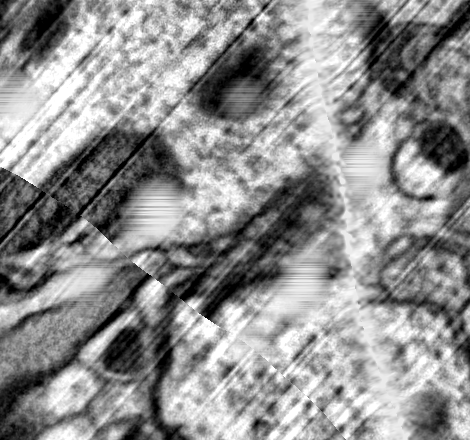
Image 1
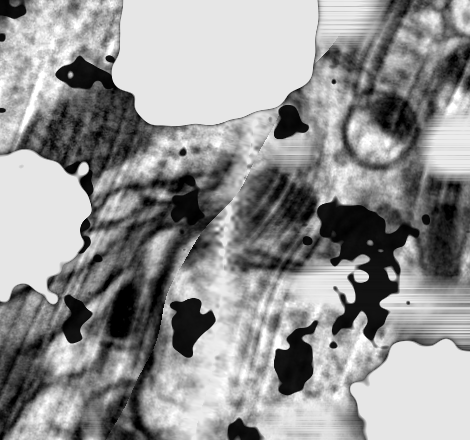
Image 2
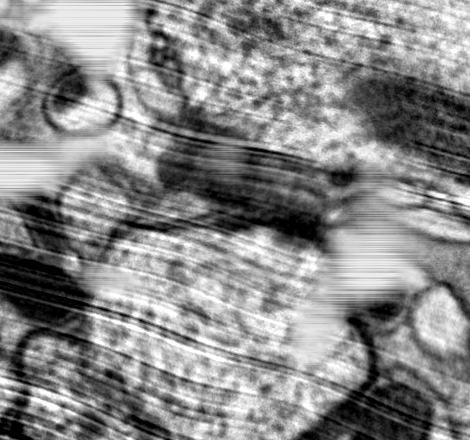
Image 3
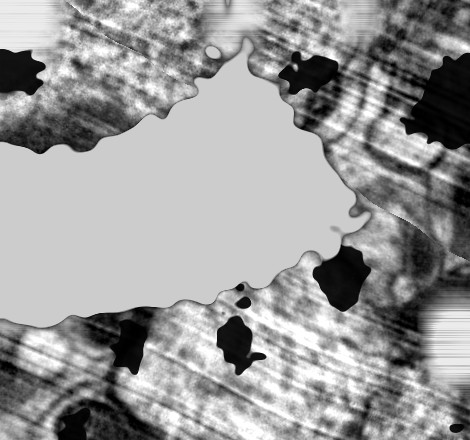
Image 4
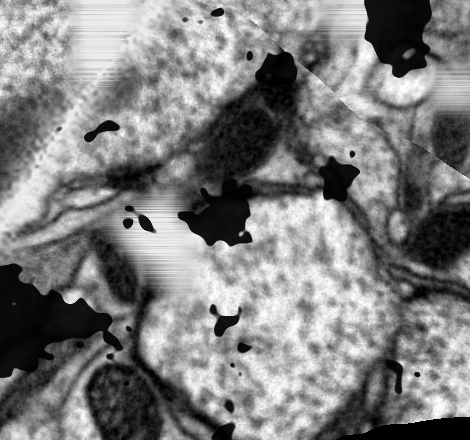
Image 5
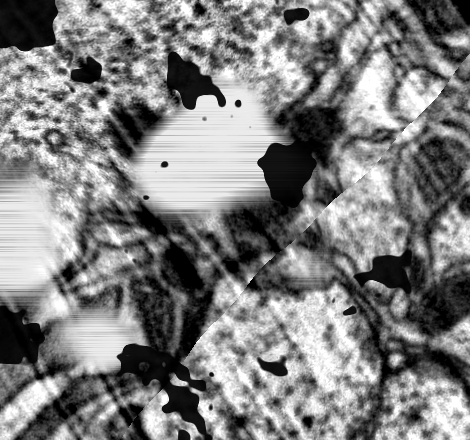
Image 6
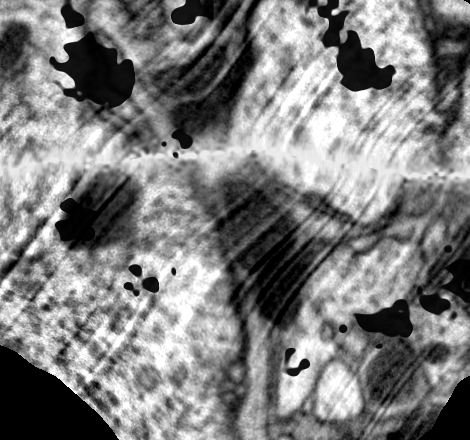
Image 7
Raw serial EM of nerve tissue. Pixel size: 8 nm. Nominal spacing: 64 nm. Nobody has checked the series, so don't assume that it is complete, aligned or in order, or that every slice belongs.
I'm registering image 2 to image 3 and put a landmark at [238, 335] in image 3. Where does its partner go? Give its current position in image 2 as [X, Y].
[260, 394]

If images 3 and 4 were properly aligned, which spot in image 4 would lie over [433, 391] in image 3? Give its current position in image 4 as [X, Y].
[54, 408]

